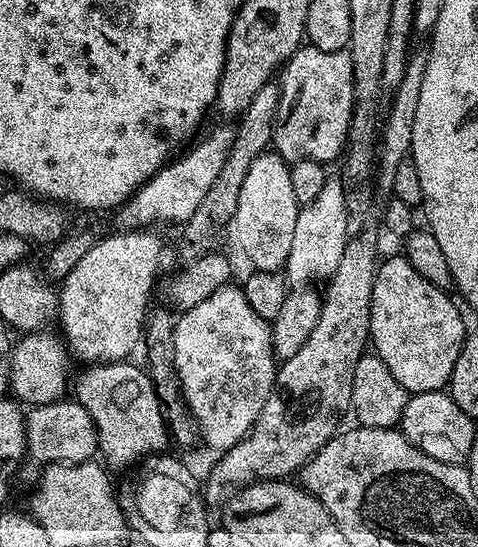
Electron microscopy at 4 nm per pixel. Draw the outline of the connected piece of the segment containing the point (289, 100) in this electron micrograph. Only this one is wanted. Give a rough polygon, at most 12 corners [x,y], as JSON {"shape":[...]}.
{"shape":[[350,50],[283,64],[273,147],[327,165],[355,115]]}

